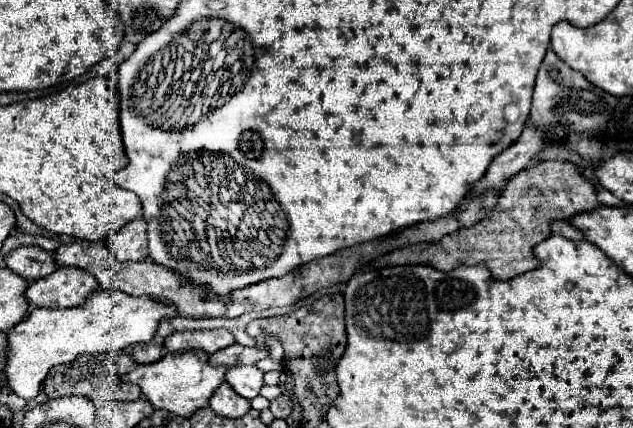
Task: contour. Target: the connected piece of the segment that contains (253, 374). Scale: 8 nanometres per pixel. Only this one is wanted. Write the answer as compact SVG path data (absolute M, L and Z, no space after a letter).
M239 365L239 367L231 367L227 369L225 375L227 383L231 383L231 387L245 399L253 399L259 395L261 387L263 387L263 371L257 369L255 365Z

